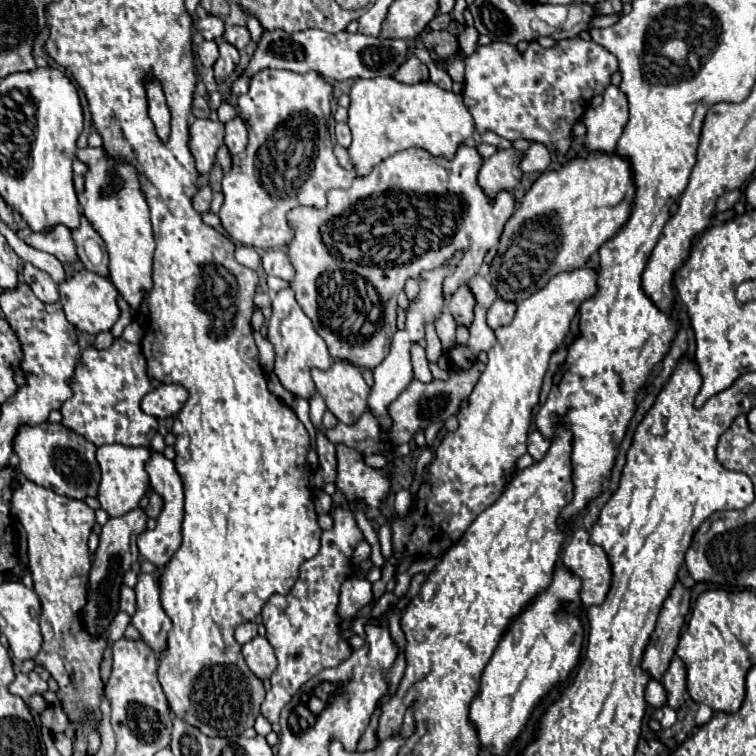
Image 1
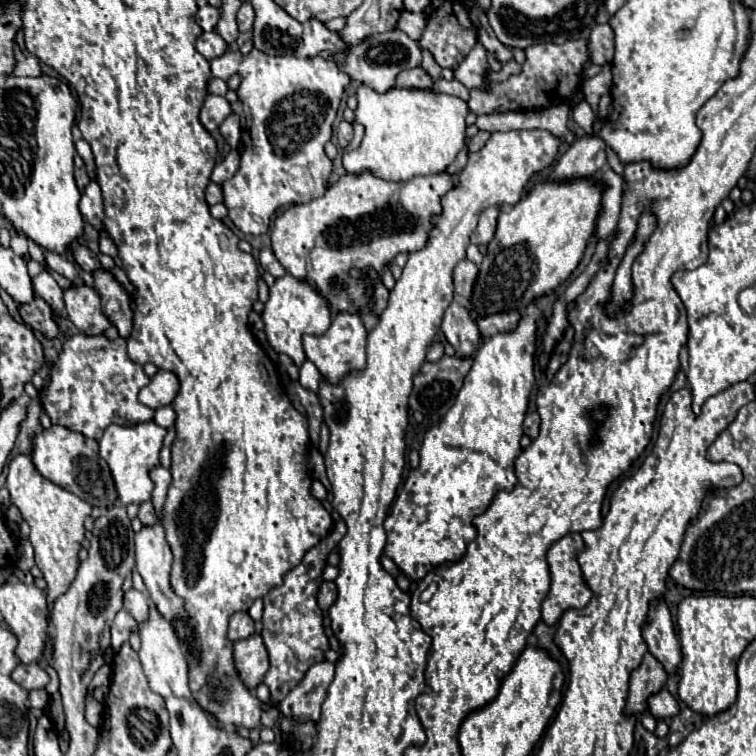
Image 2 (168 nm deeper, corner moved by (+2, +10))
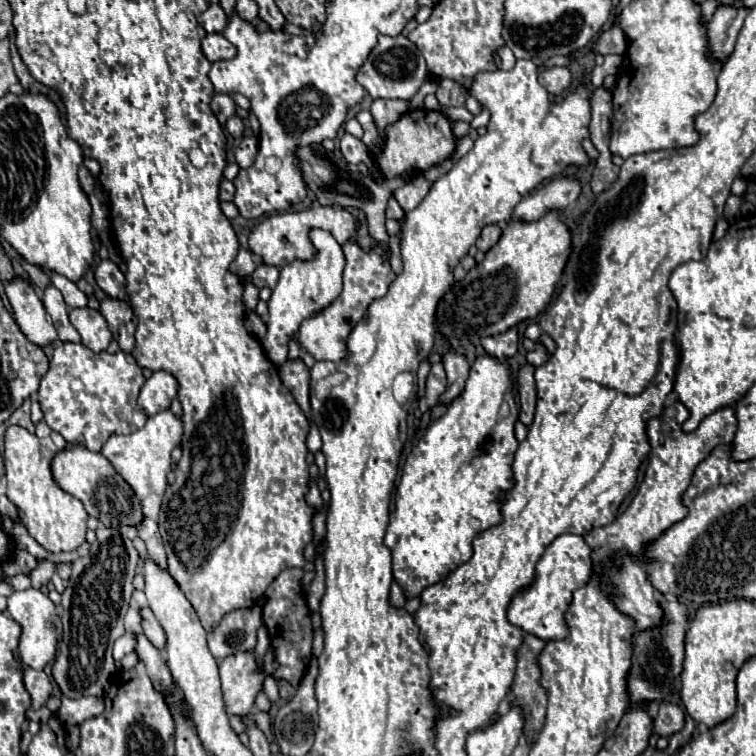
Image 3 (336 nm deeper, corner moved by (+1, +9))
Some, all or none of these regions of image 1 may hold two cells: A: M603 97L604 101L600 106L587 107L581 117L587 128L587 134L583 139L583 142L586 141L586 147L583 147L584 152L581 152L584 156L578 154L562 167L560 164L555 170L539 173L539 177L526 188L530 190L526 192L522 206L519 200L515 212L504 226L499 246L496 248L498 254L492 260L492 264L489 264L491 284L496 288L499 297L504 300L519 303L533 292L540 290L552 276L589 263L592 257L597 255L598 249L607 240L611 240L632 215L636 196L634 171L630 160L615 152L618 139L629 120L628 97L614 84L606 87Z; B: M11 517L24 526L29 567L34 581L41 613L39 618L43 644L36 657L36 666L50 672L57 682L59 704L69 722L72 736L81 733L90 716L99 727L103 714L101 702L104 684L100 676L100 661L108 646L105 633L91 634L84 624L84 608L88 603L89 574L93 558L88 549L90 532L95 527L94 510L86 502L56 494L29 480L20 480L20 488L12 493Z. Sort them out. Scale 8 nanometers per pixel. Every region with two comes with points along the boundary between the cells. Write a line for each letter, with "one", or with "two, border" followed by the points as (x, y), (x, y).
A: two, border (584, 151), (589, 149), (614, 151)
B: one

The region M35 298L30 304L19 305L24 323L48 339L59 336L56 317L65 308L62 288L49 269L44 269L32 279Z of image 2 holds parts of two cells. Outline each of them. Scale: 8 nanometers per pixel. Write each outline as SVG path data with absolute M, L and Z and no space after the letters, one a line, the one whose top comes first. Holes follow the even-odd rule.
M44 269L40 274L32 279L35 295L40 296L50 305L51 312L54 312L55 317L60 316L60 312L65 308L63 300L62 288L58 282L54 280L49 269Z
M35 295L30 304L19 305L19 312L24 323L34 331L39 331L40 335L45 335L48 339L59 336L59 325L54 312L51 312L50 305L40 296Z

